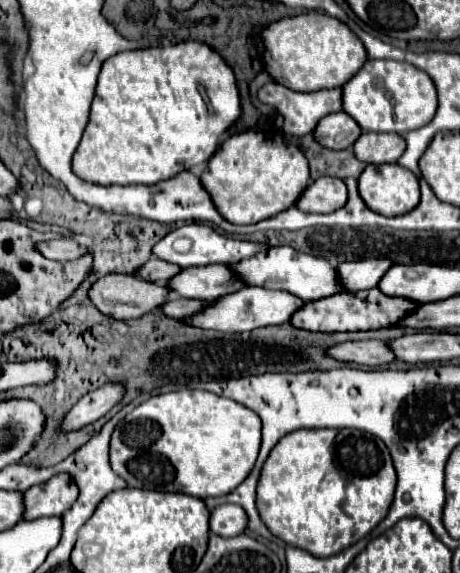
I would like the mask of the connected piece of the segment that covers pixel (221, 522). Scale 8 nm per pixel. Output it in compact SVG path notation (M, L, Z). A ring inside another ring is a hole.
M222 504L212 510L210 530L218 536L238 536L246 530L246 512L242 506Z

